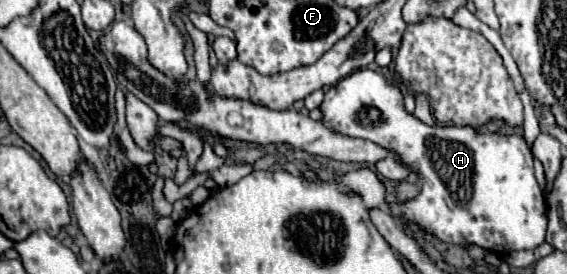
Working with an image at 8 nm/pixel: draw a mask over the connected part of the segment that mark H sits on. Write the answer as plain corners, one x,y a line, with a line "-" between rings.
358,70
352,76
336,82
326,94
320,106
322,124
338,134
372,140
386,150
398,154
398,158
412,168
422,186
420,193
405,203
390,203
393,216
406,224
416,224
434,238
458,244
458,246
480,246
484,250
506,256
514,250
532,250
544,242
546,234
546,202
542,190
534,178
532,152
522,136
498,136
478,134
466,126
426,126
416,116
404,110
404,98
400,90
386,82
386,78
374,70

